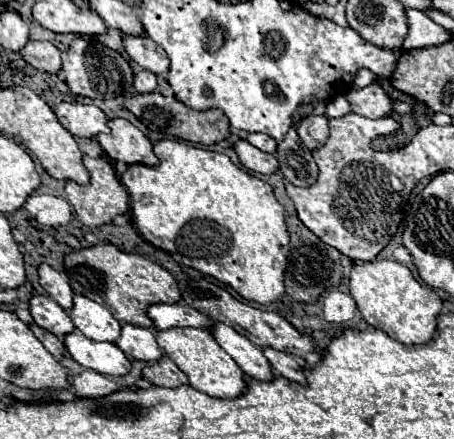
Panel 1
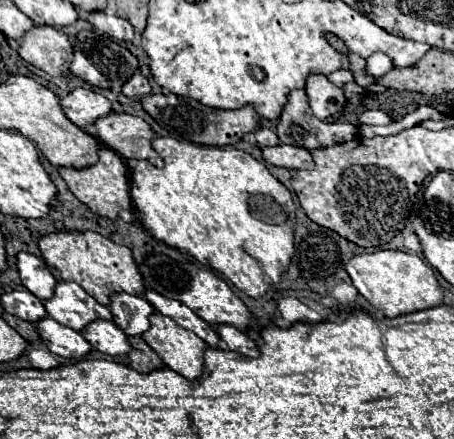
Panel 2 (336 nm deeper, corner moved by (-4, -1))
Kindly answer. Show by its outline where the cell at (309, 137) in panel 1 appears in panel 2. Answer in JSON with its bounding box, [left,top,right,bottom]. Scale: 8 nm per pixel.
[305,75,345,121]

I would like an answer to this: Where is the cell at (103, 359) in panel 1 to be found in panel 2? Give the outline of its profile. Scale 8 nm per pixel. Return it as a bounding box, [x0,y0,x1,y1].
[37,319,91,361]

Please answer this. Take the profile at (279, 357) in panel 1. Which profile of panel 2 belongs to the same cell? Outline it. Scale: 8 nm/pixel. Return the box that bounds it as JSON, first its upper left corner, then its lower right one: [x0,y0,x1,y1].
[217,325,259,357]

